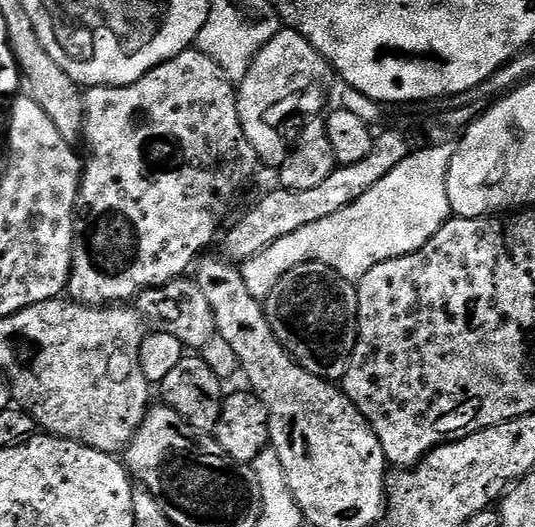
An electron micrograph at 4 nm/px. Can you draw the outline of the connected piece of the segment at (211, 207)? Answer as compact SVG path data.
M188 50L159 64L149 74L129 86L116 88L87 88L83 98L85 113L85 145L91 151L83 166L83 187L79 189L78 215L81 217L81 231L75 242L75 267L71 274L69 296L72 301L92 306L119 306L131 302L140 292L167 284L188 275L189 269L204 255L205 250L215 240L227 211L235 204L235 195L255 176L255 168L260 167L249 138L241 126L237 88L231 79L213 62L213 58L198 50Z

